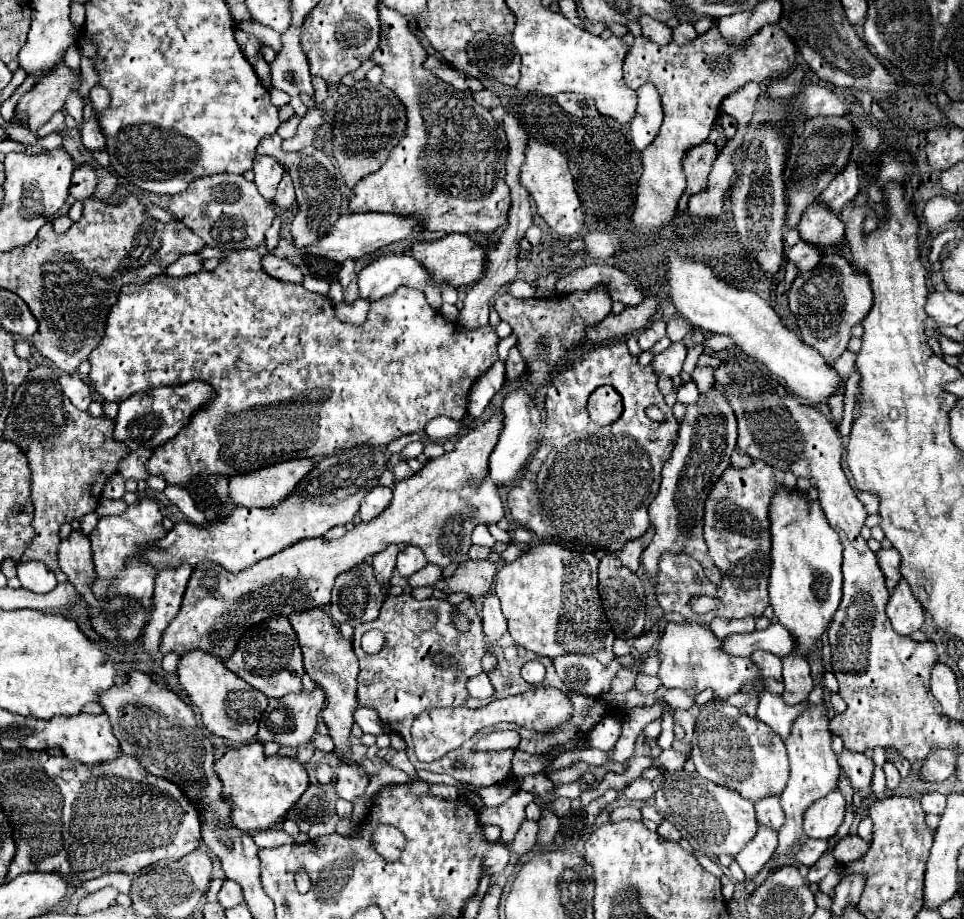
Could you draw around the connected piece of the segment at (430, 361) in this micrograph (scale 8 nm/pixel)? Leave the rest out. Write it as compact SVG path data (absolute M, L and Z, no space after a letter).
M239 250L231 252L227 256L227 268L219 268L215 272L201 270L197 274L191 274L187 278L173 278L167 274L153 276L147 284L127 284L123 292L119 292L119 300L111 306L111 312L107 314L107 328L103 334L103 340L97 344L97 348L87 358L91 364L89 382L95 388L95 392L101 396L103 402L123 402L129 396L137 392L147 392L159 386L173 386L173 384L185 384L191 380L203 380L211 384L215 396L191 416L187 428L175 436L175 440L169 440L167 444L161 444L153 450L151 460L147 460L147 472L149 476L163 476L167 484L181 486L191 480L191 476L197 474L221 474L221 476L235 476L235 474L247 474L255 472L259 468L279 464L293 458L325 458L331 454L345 452L359 444L371 444L371 446L387 446L395 438L403 434L421 432L425 424L437 416L449 416L453 420L461 420L467 412L467 392L475 378L479 378L491 364L497 360L497 334L493 328L483 326L473 332L461 332L455 324L441 318L437 310L433 310L425 294L411 288L399 288L399 292L393 292L391 296L385 296L383 300L375 300L369 308L367 322L363 326L351 326L345 324L335 316L333 304L327 296L319 296L313 292L307 292L301 284L287 284L281 280L275 280L273 276L267 276L261 266L261 254L257 250Z

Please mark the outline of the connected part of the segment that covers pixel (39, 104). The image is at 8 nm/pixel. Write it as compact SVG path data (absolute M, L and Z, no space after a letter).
M59 64L49 76L35 84L17 104L15 116L27 118L31 132L37 132L55 112L59 112L67 96L79 90L83 74L71 70L67 64Z

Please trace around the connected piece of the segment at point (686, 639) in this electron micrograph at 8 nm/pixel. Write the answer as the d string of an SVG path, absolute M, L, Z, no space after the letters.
M671 622L665 626L663 636L659 638L657 654L661 656L661 668L657 676L667 688L695 688L697 694L711 688L719 698L737 694L743 684L763 682L761 672L753 666L749 658L727 656L719 648L721 640L715 638L707 626L699 626L695 622Z

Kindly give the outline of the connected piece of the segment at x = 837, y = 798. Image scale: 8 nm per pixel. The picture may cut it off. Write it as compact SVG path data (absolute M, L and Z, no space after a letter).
M833 790L831 794L811 804L811 808L805 812L805 822L803 822L805 836L821 840L829 840L831 836L835 836L835 832L843 824L845 808L847 802L841 790Z

